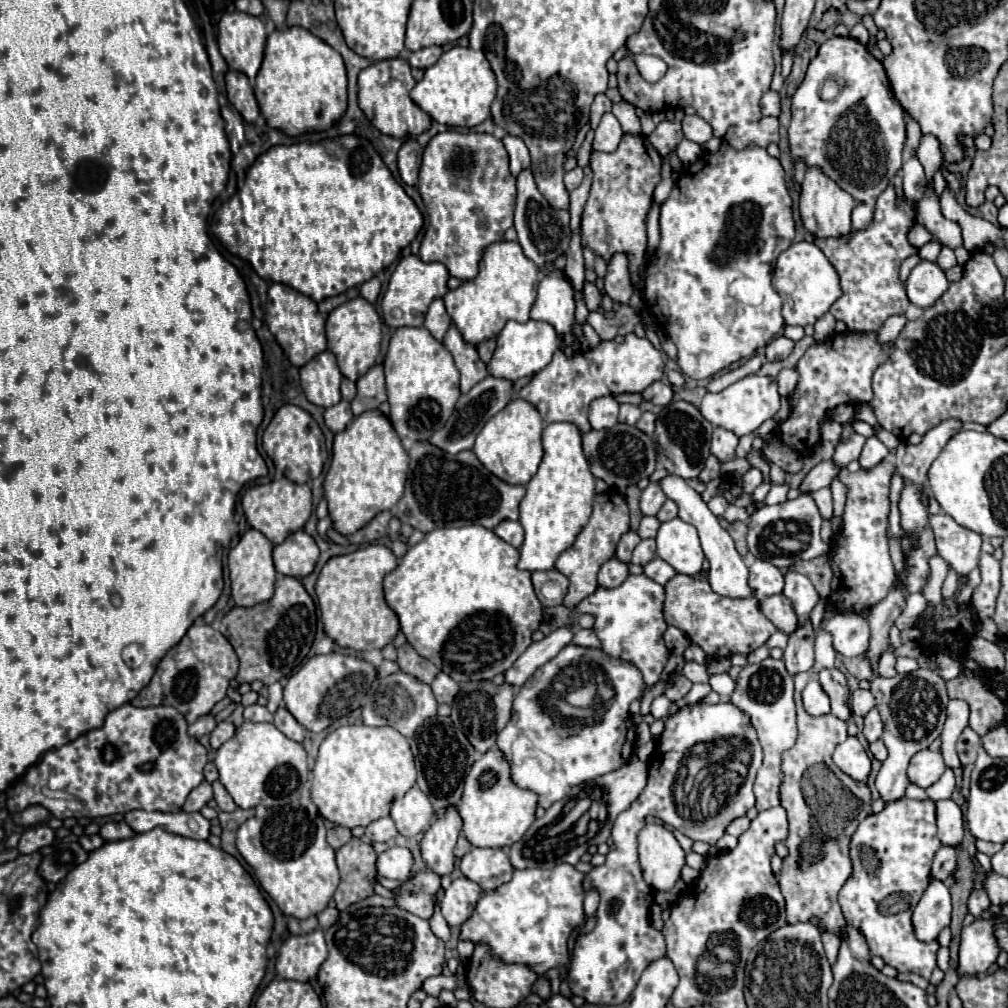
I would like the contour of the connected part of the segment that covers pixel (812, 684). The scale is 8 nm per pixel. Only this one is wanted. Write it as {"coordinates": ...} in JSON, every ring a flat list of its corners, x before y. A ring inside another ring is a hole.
{"coordinates":[[810,680,808,686,802,692,804,698,804,708,808,714,812,716,822,716,830,712,830,700,826,696,826,692,822,690,822,686,818,684,818,680]]}

